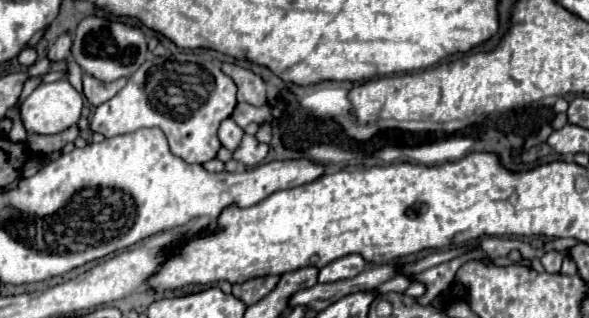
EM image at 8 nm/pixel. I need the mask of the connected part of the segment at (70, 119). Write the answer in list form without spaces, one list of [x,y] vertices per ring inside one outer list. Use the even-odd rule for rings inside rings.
[[[68,79],[42,83],[22,103],[22,121],[28,133],[54,135],[78,123],[82,105],[82,95]]]

